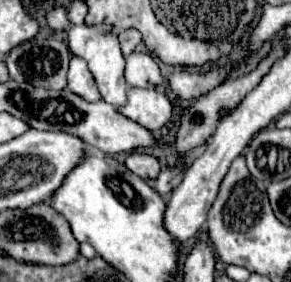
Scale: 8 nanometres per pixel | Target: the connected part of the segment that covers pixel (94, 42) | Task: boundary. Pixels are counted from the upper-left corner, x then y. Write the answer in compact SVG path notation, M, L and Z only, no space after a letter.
M76 25L70 27L68 31L70 37L70 51L76 57L82 57L88 63L90 73L96 79L98 91L102 95L102 99L114 107L122 107L126 105L126 93L128 93L128 85L124 79L124 57L120 55L120 45L118 39L114 35L108 33L108 27L86 27L86 25Z

